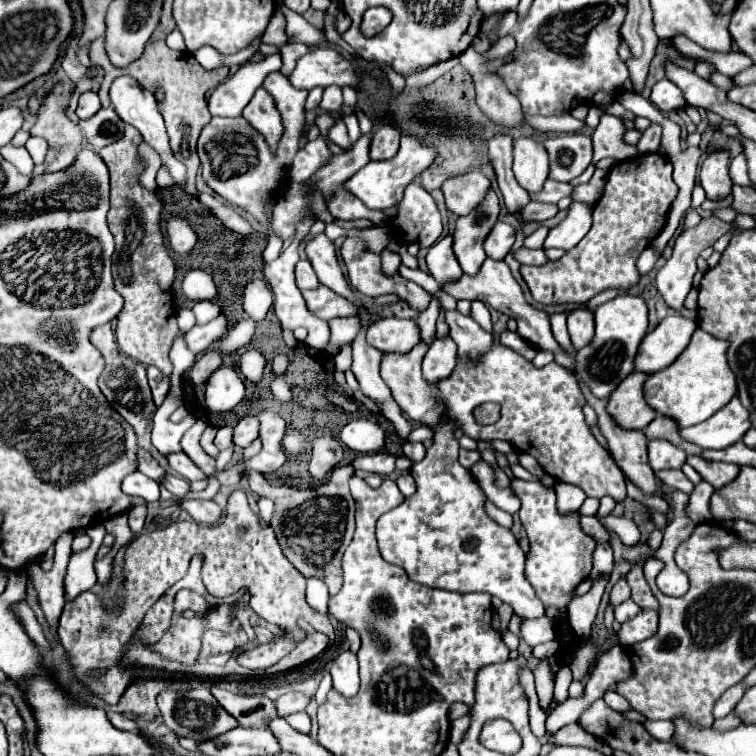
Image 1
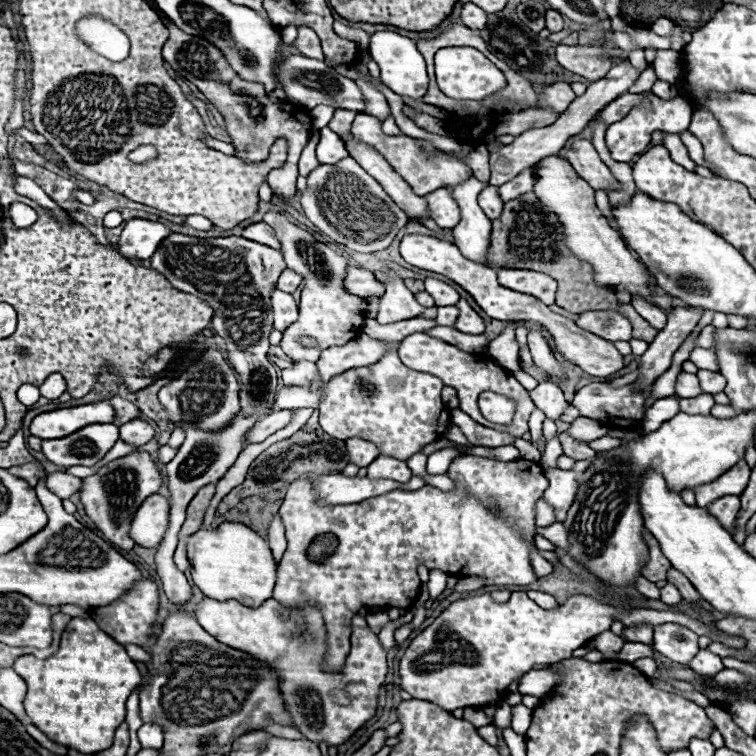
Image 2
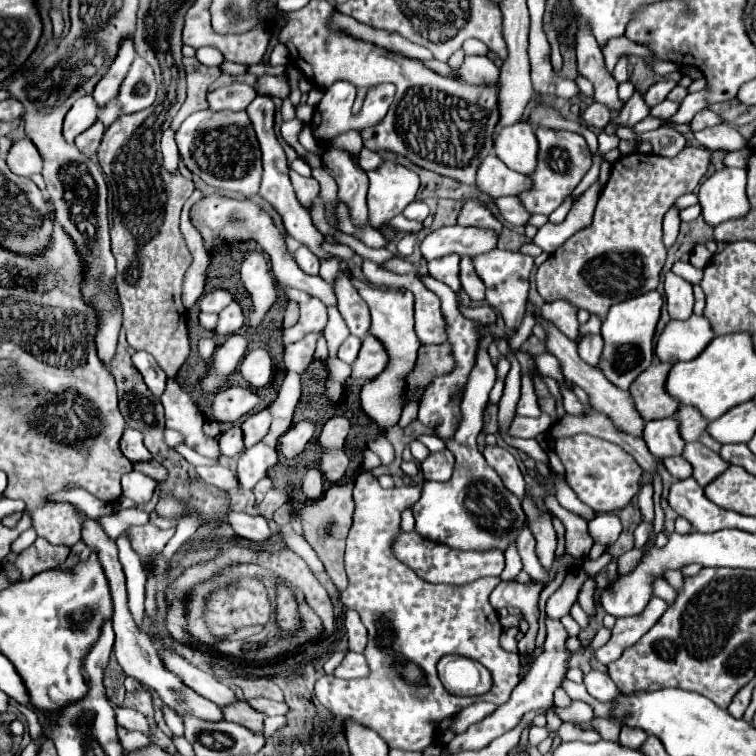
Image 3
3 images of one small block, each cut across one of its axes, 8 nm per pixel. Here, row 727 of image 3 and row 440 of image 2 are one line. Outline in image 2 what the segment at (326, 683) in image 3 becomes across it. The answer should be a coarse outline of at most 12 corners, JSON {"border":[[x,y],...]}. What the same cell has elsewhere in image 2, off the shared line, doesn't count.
{"border":[[396,350],[334,376],[320,426],[406,461],[440,438],[440,378]]}

